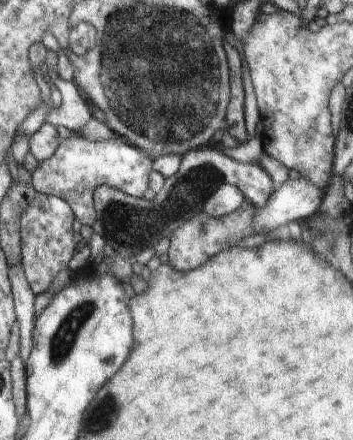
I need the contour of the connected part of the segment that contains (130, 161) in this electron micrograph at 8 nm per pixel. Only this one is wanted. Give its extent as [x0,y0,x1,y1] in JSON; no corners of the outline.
[33,134,155,228]

